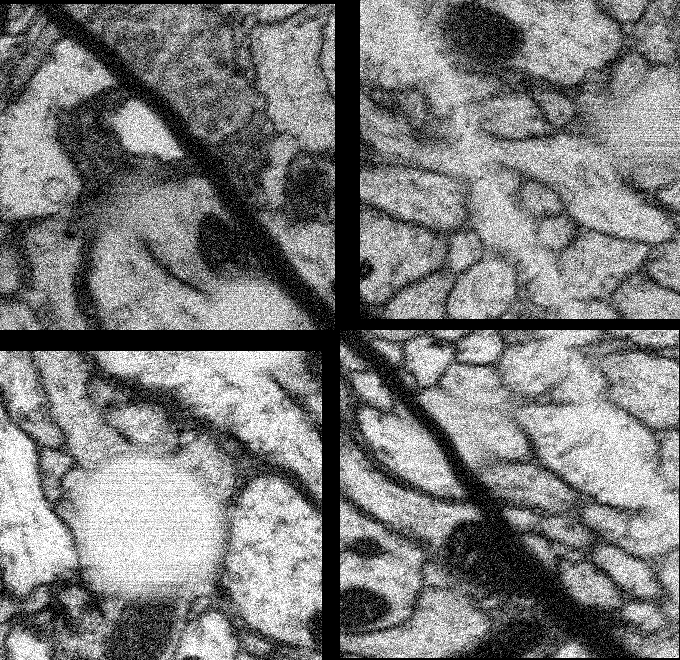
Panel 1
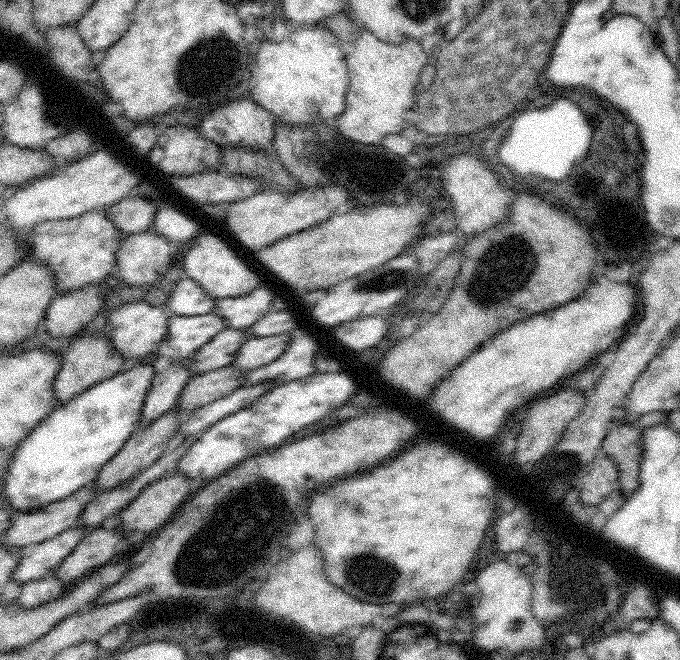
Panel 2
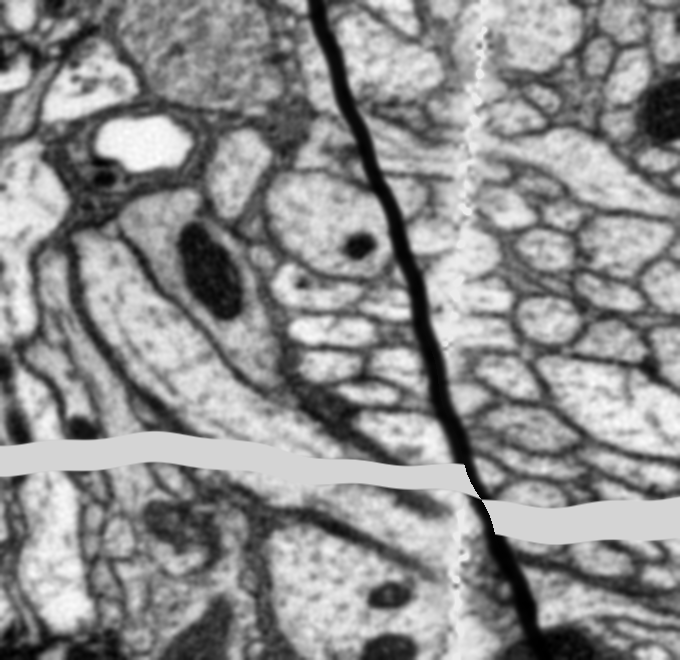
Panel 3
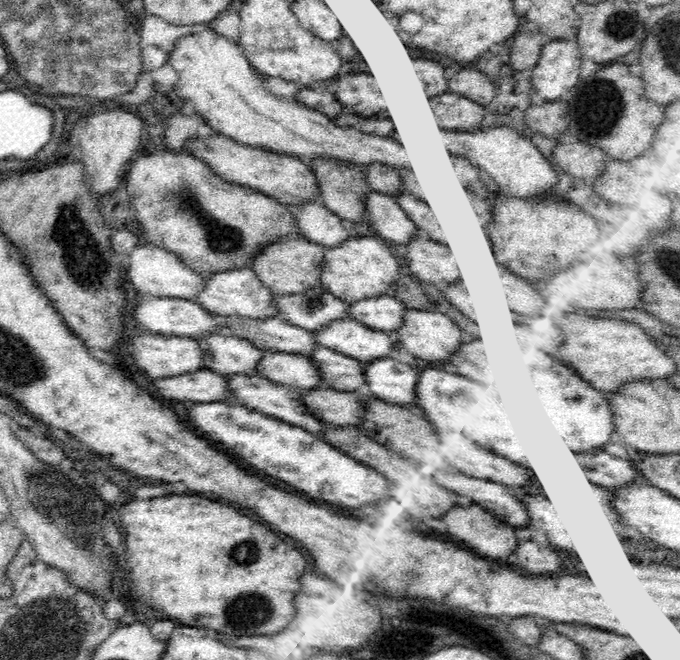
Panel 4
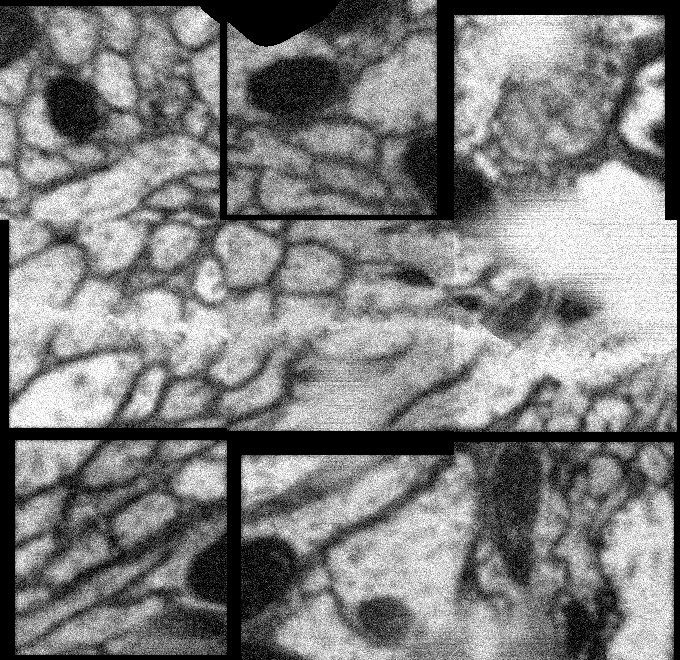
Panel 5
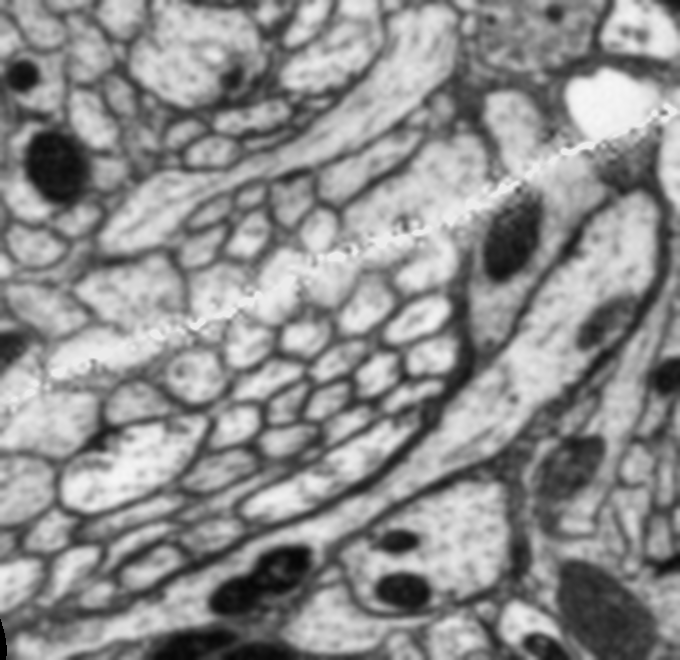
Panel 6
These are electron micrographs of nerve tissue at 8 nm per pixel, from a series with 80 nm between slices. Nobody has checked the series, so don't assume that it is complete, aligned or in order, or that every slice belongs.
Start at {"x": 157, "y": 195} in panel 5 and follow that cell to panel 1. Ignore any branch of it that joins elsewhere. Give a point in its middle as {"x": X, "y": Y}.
{"x": 542, "y": 202}

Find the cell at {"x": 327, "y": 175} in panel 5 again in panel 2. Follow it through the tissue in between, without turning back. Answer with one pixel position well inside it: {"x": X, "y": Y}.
{"x": 266, "y": 168}

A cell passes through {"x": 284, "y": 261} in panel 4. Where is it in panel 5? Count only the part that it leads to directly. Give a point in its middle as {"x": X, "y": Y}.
{"x": 307, "y": 267}

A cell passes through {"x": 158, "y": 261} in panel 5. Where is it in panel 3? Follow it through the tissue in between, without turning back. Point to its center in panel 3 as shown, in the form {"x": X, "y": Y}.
{"x": 546, "y": 251}

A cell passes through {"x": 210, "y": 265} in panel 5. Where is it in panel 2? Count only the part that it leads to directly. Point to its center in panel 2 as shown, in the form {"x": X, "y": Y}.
{"x": 186, "y": 299}

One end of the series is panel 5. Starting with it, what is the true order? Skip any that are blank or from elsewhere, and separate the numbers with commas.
5, 2, 1, 3, 6, 4

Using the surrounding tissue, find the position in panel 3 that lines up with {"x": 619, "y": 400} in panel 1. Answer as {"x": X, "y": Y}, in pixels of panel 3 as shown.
{"x": 671, "y": 376}

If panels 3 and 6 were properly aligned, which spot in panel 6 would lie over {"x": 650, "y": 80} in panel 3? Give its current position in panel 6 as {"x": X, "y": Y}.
{"x": 69, "y": 131}

